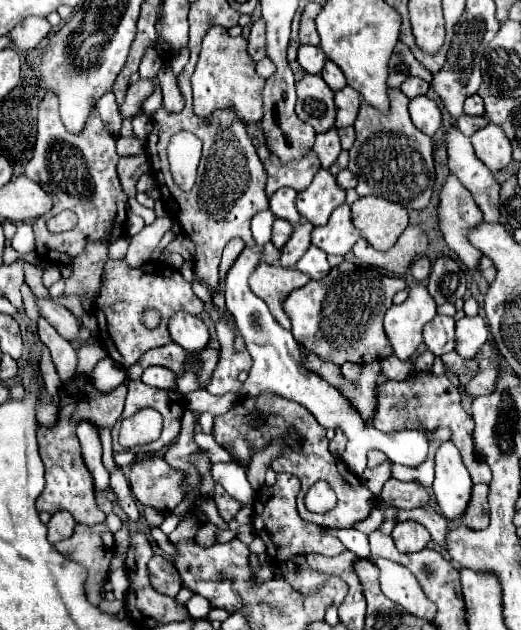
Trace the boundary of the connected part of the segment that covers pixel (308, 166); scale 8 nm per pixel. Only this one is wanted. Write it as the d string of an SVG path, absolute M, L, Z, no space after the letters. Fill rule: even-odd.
M315 152L305 154L301 160L293 160L293 164L281 164L281 160L271 154L263 166L267 172L267 184L265 184L267 198L271 198L273 192L277 192L283 186L295 188L297 192L305 190L311 184L317 170L321 168Z

